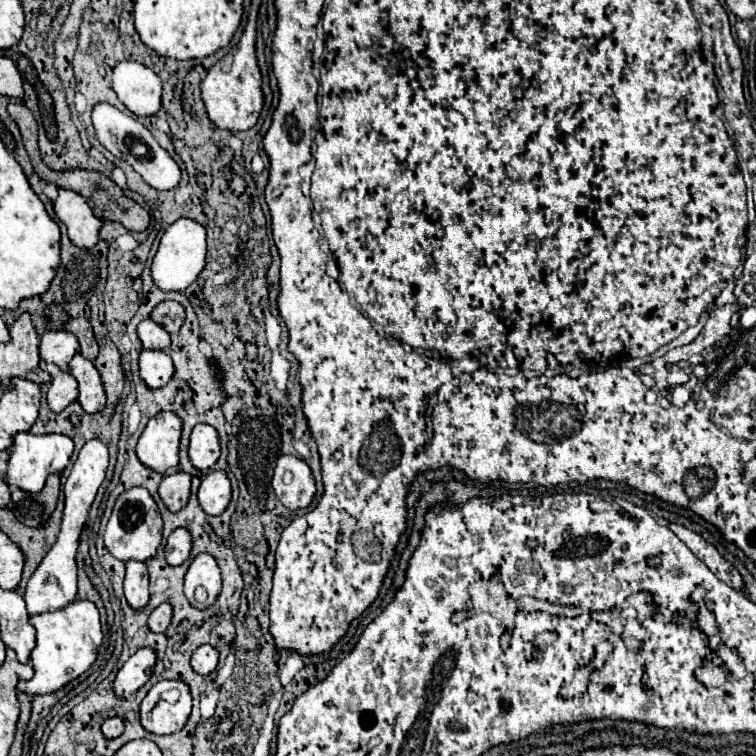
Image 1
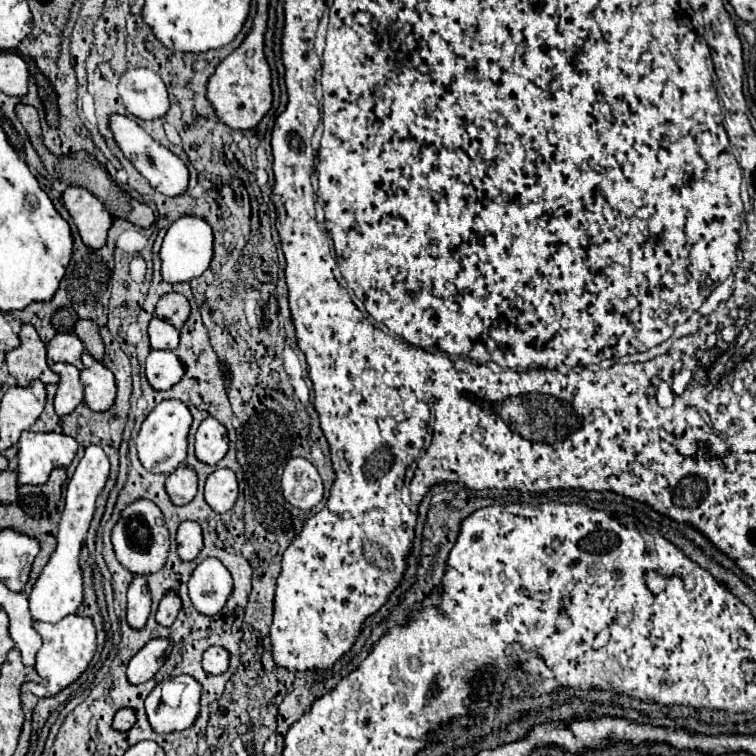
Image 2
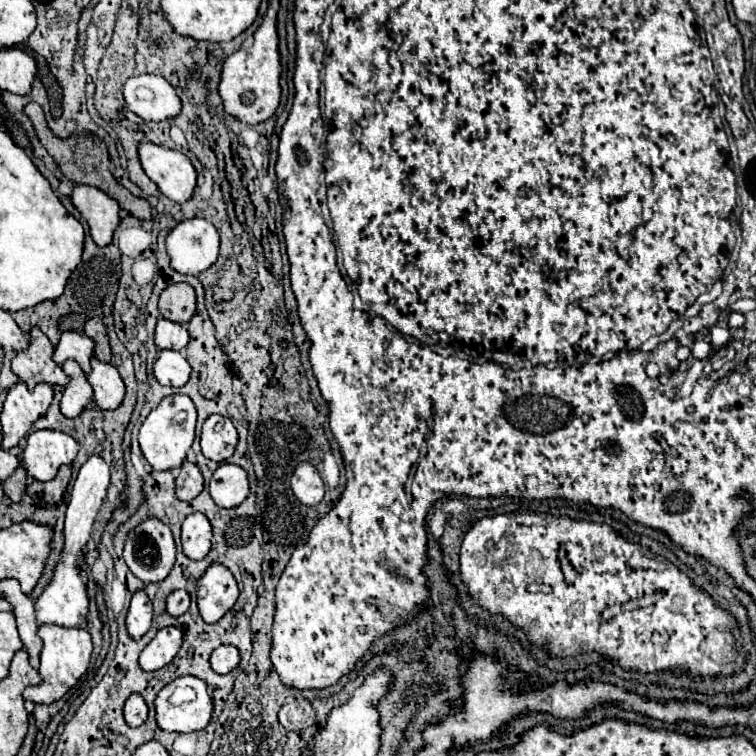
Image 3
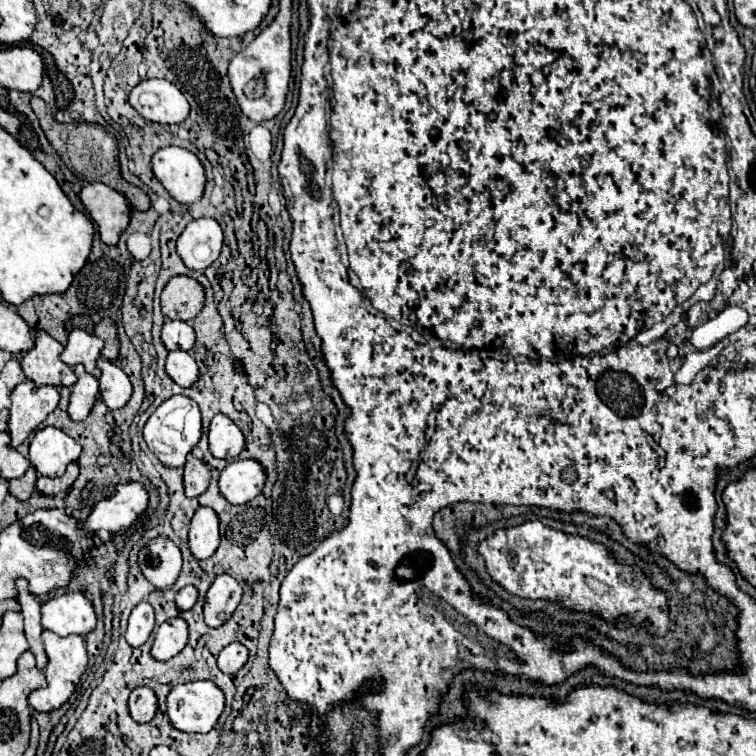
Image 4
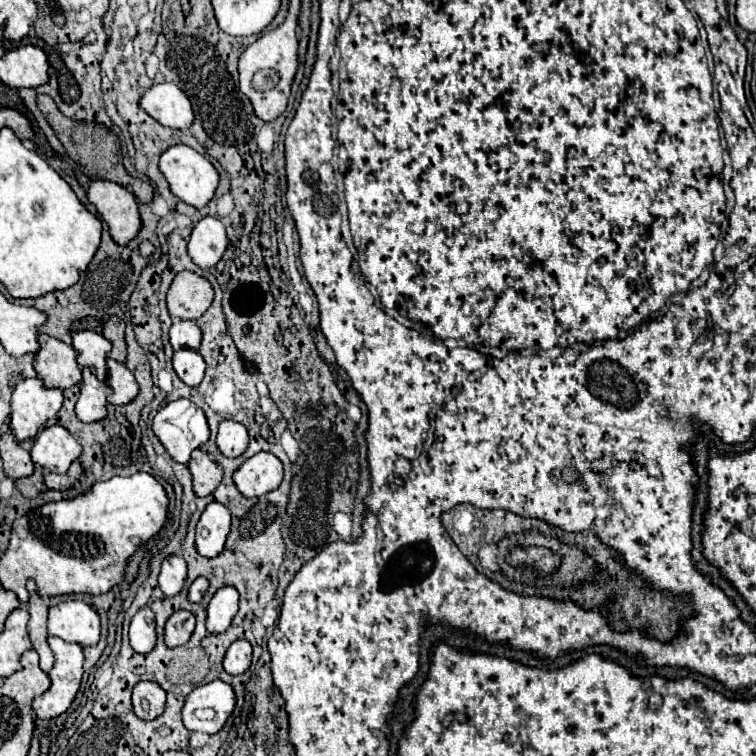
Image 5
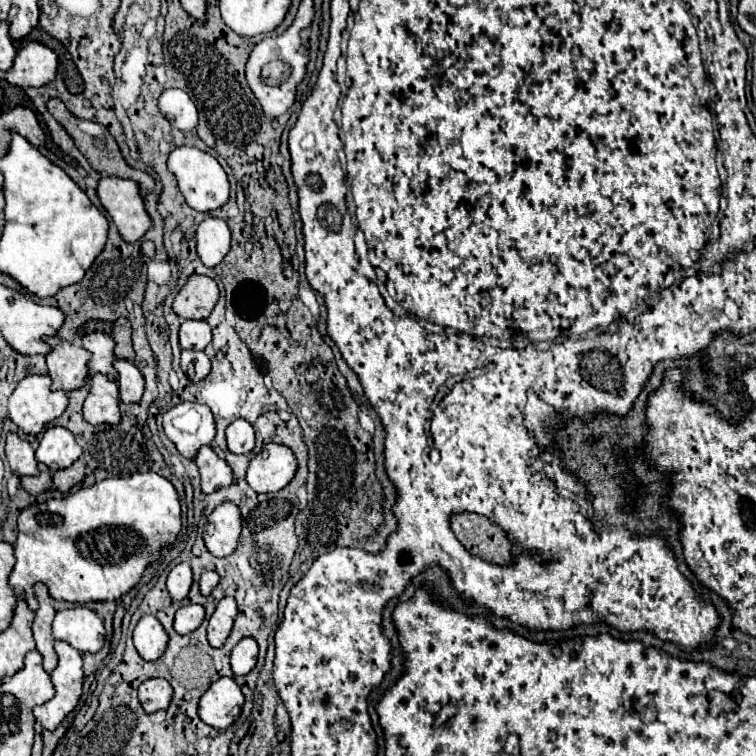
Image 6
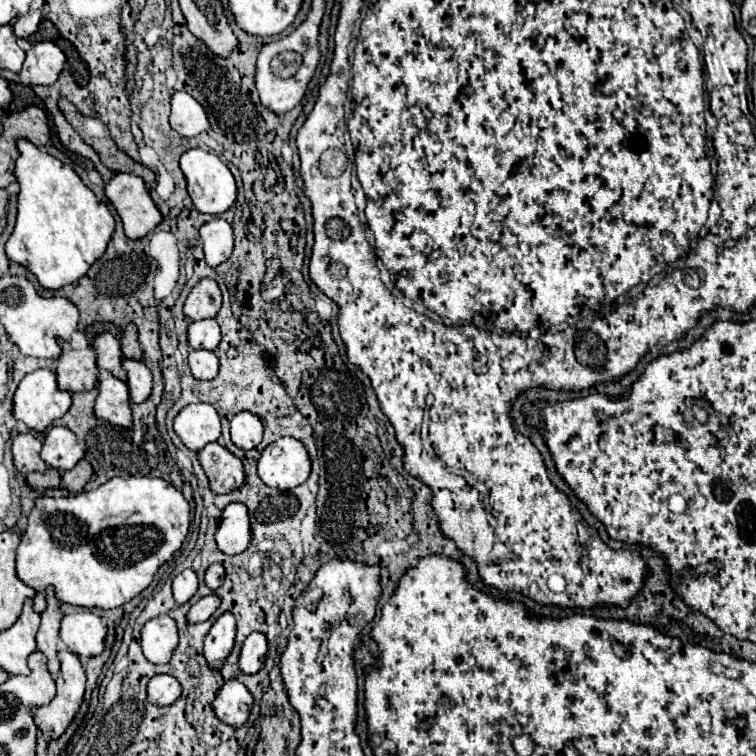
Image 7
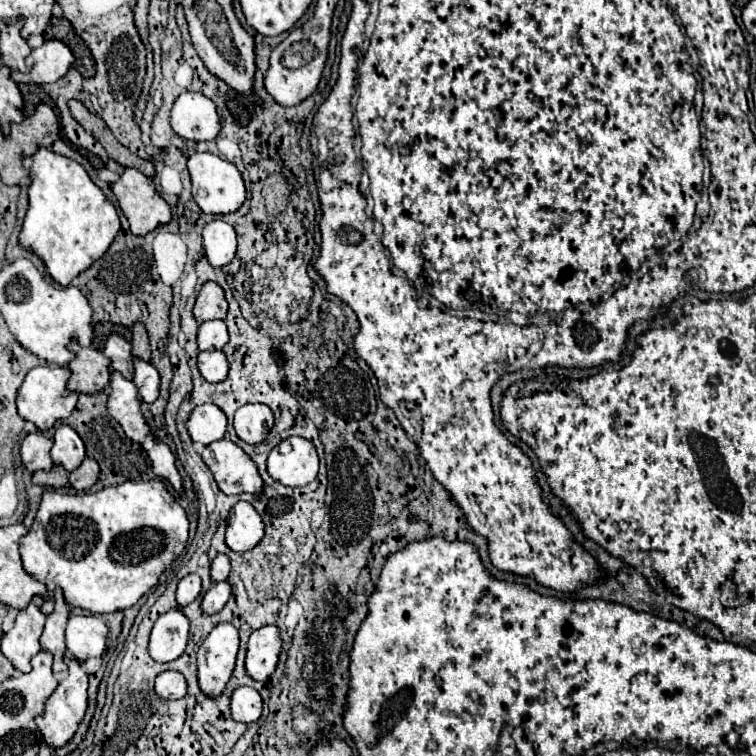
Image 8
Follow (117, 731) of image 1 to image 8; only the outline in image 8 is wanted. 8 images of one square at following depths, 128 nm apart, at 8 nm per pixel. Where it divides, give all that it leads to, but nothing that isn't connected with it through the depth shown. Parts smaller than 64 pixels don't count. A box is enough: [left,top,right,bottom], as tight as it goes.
[156,670,186,700]

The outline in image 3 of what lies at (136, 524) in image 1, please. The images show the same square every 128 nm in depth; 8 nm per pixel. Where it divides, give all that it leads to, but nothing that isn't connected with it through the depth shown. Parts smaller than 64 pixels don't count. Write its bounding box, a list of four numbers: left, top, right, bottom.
[124,518,176,582]

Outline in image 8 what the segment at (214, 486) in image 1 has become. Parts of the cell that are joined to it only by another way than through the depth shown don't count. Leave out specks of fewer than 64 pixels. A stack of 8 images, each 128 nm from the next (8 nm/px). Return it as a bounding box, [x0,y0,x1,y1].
[268,436,318,486]

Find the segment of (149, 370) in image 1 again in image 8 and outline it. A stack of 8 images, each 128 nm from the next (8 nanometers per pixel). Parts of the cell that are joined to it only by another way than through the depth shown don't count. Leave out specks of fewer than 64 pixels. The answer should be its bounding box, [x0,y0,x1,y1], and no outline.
[198,350,228,382]

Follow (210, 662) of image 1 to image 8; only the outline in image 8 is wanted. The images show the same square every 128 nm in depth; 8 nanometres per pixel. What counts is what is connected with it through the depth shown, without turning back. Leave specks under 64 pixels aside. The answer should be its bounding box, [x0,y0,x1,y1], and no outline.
[246,624,282,682]

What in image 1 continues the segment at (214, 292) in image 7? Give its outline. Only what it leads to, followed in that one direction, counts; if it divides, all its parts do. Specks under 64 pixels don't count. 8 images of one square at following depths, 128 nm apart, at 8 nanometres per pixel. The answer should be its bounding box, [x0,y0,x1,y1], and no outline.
[150,300,186,334]

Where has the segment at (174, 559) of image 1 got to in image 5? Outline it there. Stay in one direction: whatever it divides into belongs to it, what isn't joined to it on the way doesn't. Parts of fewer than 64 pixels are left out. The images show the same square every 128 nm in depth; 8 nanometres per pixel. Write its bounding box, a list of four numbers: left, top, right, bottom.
[196,502,232,558]

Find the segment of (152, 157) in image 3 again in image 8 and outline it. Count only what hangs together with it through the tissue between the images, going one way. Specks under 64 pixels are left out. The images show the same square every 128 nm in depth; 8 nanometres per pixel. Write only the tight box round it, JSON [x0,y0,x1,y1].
[188,152,246,214]

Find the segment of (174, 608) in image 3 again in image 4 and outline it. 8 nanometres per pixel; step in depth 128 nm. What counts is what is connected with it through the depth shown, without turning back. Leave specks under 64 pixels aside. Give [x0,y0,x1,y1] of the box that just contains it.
[176,586,198,610]

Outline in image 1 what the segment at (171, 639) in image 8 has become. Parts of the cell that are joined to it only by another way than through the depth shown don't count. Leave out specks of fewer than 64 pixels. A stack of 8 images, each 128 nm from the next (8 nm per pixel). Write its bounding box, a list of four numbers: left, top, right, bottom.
[124,562,150,610]

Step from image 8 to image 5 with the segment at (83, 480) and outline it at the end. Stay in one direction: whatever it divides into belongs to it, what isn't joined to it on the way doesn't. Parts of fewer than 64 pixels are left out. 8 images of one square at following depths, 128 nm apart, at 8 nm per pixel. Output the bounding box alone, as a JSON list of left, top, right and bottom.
[44,460,82,490]

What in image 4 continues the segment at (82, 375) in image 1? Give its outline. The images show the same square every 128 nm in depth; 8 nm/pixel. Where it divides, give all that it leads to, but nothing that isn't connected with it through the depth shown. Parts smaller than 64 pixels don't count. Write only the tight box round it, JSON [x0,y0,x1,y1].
[98,358,132,410]

